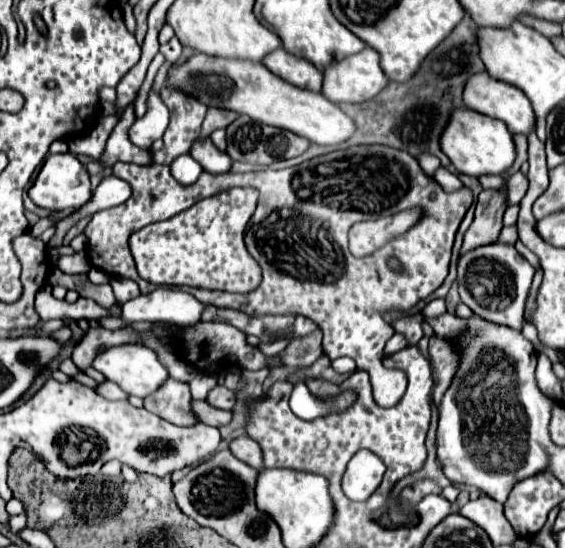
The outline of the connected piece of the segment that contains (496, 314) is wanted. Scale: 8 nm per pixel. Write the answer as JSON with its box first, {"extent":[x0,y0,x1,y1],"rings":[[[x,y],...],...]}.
{"extent":[457,243,535,331],"rings":[[[489,243],[485,247],[467,251],[459,257],[457,263],[457,283],[461,301],[481,319],[511,327],[515,331],[523,329],[523,309],[533,275],[535,269],[529,265],[529,261],[517,253],[515,245],[505,243]]]}

